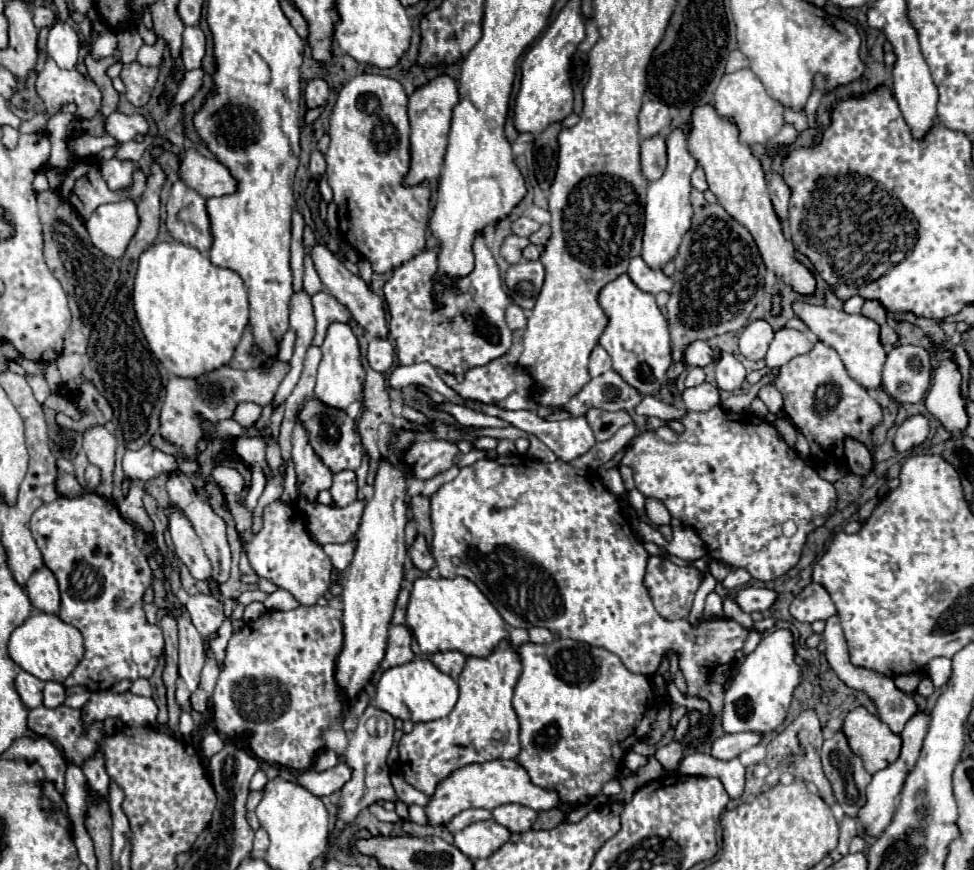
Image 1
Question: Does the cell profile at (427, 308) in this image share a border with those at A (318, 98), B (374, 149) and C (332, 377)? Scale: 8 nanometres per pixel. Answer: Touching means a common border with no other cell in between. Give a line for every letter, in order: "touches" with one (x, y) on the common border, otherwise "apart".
A: apart
B: touches (406, 261)
C: apart

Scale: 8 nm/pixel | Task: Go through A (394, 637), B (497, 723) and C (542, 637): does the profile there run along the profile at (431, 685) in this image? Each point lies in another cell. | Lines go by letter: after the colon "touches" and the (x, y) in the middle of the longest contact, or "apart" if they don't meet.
A: touches (391, 667)
B: touches (446, 714)
C: apart

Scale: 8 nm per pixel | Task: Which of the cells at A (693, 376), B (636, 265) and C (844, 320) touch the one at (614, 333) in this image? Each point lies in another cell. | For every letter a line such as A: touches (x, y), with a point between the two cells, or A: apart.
A: apart
B: touches (638, 286)
C: apart

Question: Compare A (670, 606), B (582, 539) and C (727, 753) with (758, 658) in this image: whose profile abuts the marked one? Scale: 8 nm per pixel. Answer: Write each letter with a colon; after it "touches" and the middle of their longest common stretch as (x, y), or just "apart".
A: apart
B: touches (722, 702)
C: touches (745, 730)

